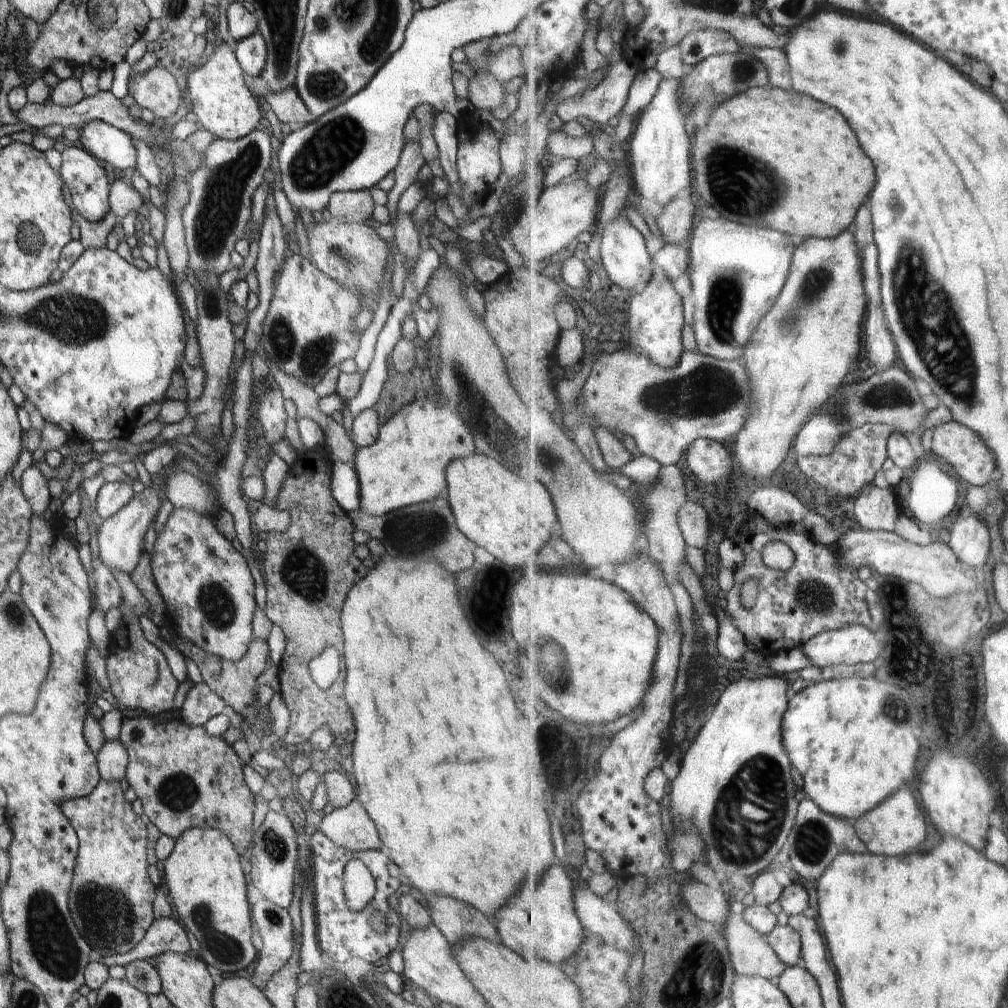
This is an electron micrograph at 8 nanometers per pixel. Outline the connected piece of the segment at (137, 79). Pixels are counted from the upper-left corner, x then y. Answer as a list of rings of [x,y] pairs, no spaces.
[[[154,67],[138,76],[130,75],[128,94],[140,108],[147,108],[154,116],[165,118],[177,112],[184,91],[168,70]]]

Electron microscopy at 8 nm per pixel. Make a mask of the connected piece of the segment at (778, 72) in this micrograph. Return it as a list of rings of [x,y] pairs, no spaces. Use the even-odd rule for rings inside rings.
[[[755,47],[753,49],[756,58],[760,58],[768,67],[768,74],[771,74],[771,81],[774,87],[784,90],[794,89],[792,74],[790,74],[790,62],[788,56],[782,49],[770,47]]]

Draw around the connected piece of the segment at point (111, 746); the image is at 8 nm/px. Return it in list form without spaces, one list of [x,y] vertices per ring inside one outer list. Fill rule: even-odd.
[[[110,740],[96,754],[99,777],[104,782],[120,782],[126,776],[128,752],[120,740]]]

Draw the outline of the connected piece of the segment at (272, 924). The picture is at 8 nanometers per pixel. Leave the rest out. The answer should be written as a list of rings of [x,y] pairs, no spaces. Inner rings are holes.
[[[264,897],[251,904],[251,913],[264,944],[258,956],[258,965],[254,968],[254,977],[261,980],[261,984],[256,988],[264,992],[272,974],[282,970],[292,958],[295,939],[292,919],[288,909],[283,909]]]

